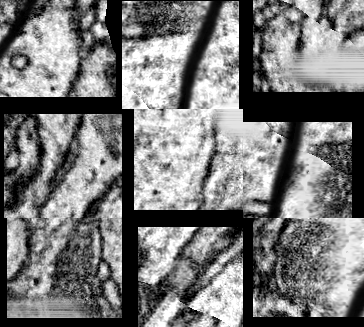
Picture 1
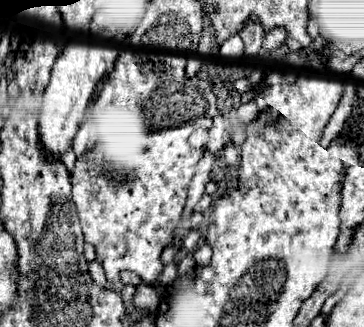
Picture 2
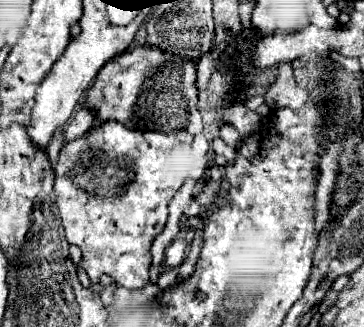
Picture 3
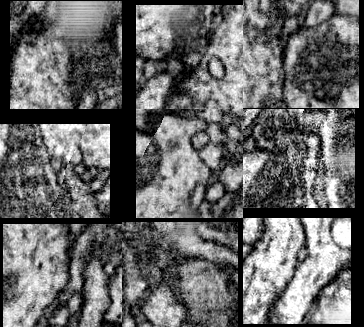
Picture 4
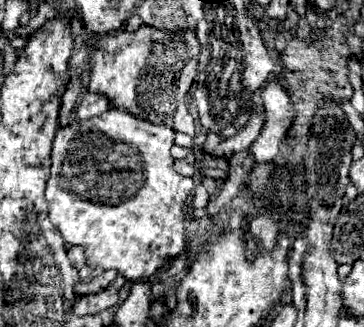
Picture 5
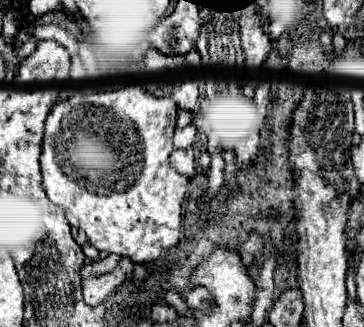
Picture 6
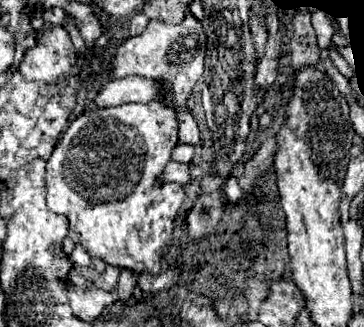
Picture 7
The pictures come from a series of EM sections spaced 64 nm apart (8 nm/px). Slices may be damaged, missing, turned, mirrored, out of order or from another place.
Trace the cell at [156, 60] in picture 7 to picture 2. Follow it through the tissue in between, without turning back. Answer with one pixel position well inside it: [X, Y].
[162, 91]

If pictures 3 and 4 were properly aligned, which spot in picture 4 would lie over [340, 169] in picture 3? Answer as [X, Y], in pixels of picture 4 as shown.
[112, 49]

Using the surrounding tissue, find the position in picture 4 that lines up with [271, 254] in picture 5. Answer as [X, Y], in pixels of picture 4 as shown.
[40, 245]

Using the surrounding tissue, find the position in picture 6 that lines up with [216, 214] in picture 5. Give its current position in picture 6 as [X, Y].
[215, 205]

